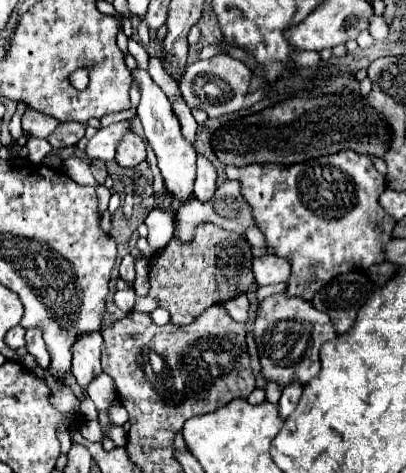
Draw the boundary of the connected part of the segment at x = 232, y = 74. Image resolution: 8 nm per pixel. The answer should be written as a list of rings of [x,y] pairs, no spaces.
[[[214,55],[212,59],[196,61],[190,67],[186,67],[180,79],[180,91],[190,109],[202,109],[208,113],[210,119],[214,119],[214,117],[222,117],[222,115],[252,107],[256,101],[260,101],[268,93],[268,89],[248,93],[250,79],[252,79],[252,73],[242,61],[232,59],[228,55]]]

